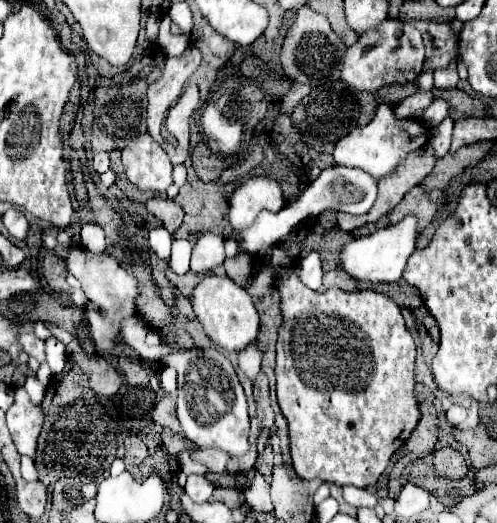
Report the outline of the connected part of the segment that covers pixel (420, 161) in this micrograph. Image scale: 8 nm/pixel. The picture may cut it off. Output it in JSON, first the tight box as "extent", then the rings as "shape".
{"extent":[338,146,438,232],"shape":[[[430,146],[418,148],[416,152],[408,154],[404,164],[400,164],[400,168],[396,168],[396,172],[388,180],[378,182],[378,198],[374,206],[370,208],[370,212],[362,216],[350,216],[350,214],[338,212],[338,228],[350,232],[364,224],[372,224],[384,214],[388,214],[406,196],[406,192],[412,186],[420,184],[432,172],[432,168],[436,166],[436,160],[438,156],[434,154]]]}

